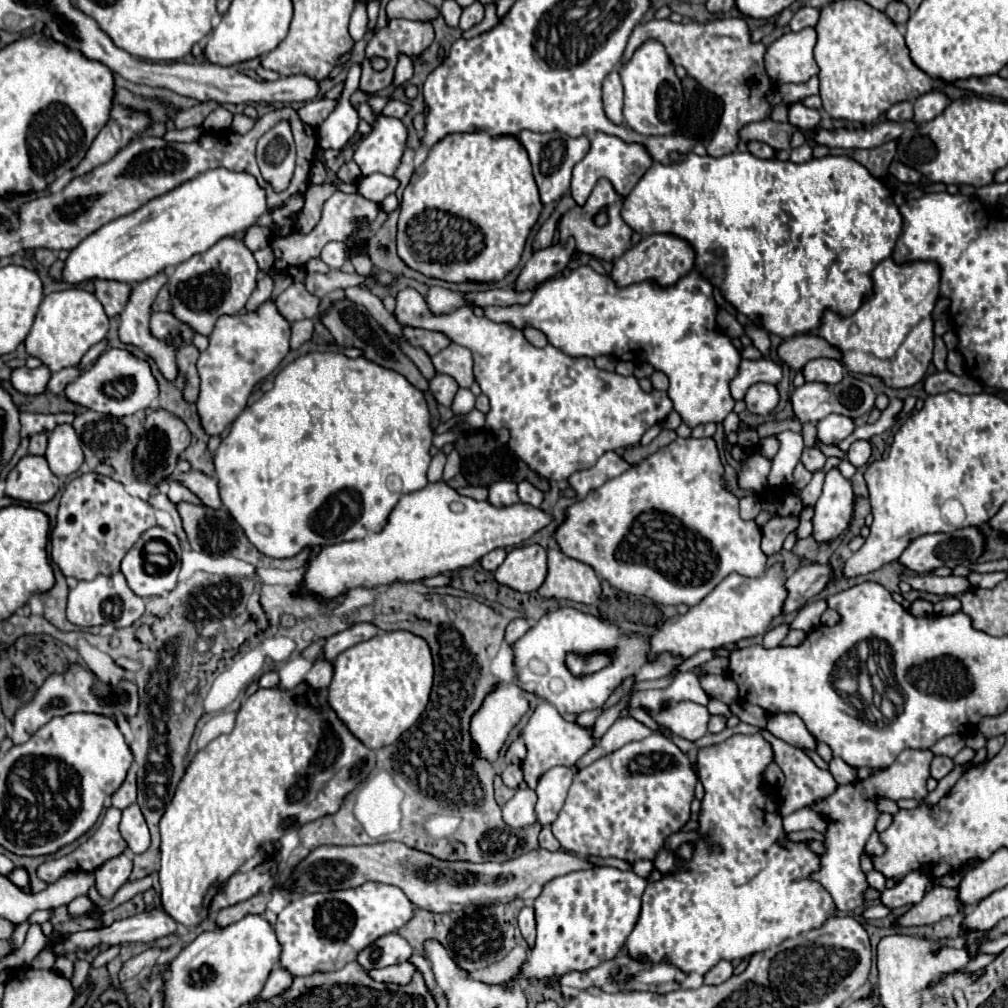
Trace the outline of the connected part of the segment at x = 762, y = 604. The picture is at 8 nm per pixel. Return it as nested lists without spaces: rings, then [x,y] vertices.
[[[774,563],[772,567],[768,567],[760,577],[754,577],[754,579],[750,579],[750,577],[742,577],[742,575],[738,575],[738,573],[730,573],[710,595],[706,595],[698,605],[694,605],[694,607],[690,607],[690,611],[686,613],[686,615],[676,615],[676,617],[672,617],[672,619],[668,619],[666,623],[664,623],[664,627],[660,629],[660,631],[656,631],[654,635],[652,635],[652,639],[650,639],[650,645],[652,645],[652,653],[650,653],[650,659],[652,659],[652,655],[656,655],[656,653],[662,653],[662,651],[670,651],[670,653],[674,653],[674,655],[682,655],[682,657],[692,657],[692,655],[696,655],[698,651],[702,651],[702,649],[716,649],[716,647],[722,647],[722,645],[730,645],[730,643],[738,643],[740,639],[746,639],[746,637],[754,637],[754,635],[764,635],[766,631],[768,631],[768,627],[770,627],[770,623],[776,619],[776,617],[780,617],[782,615],[782,605],[784,605],[784,601],[786,601],[786,587],[784,587],[784,583],[786,583],[786,575],[784,575],[784,567],[782,567],[782,563]]]

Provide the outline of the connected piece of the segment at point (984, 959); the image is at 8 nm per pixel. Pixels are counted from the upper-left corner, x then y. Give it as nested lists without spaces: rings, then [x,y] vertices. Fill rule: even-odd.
[[[980,955],[980,957],[976,957],[976,959],[972,959],[966,967],[962,967],[960,971],[964,971],[964,973],[980,973],[986,965],[990,965],[990,961],[994,961],[994,957],[998,957],[998,955]]]

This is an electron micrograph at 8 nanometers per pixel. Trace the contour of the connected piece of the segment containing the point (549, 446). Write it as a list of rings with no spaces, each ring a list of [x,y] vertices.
[[[404,289],[396,295],[394,317],[400,325],[422,327],[428,331],[446,333],[446,337],[472,351],[474,377],[482,393],[490,399],[490,411],[486,413],[486,429],[508,429],[508,447],[538,475],[546,479],[568,479],[580,469],[590,469],[596,459],[606,451],[618,451],[640,443],[644,431],[656,423],[662,423],[672,411],[672,401],[664,391],[644,393],[636,377],[622,377],[618,373],[600,371],[592,359],[572,359],[554,345],[542,349],[530,345],[518,327],[506,323],[494,323],[486,317],[476,317],[472,309],[462,307],[448,315],[432,315],[424,297],[414,289]]]

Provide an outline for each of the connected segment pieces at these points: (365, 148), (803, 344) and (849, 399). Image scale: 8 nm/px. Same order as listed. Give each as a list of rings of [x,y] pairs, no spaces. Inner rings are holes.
[[[368,103],[358,107],[358,115],[372,127],[372,131],[358,143],[352,157],[362,171],[362,177],[376,171],[394,175],[402,161],[408,139],[406,125],[396,117],[386,117],[384,113],[376,115]]]
[[[812,333],[784,341],[778,347],[778,355],[786,365],[794,369],[802,369],[810,359],[818,359],[818,357],[832,357],[842,361],[842,353],[838,347],[832,347],[826,339]]]
[[[846,375],[838,385],[822,385],[822,383],[804,383],[802,387],[794,389],[792,393],[792,409],[794,415],[800,423],[806,421],[820,421],[830,413],[840,413],[840,415],[848,415],[852,419],[858,419],[860,415],[868,413],[874,407],[874,397],[876,393],[872,391],[872,387],[852,375]]]

